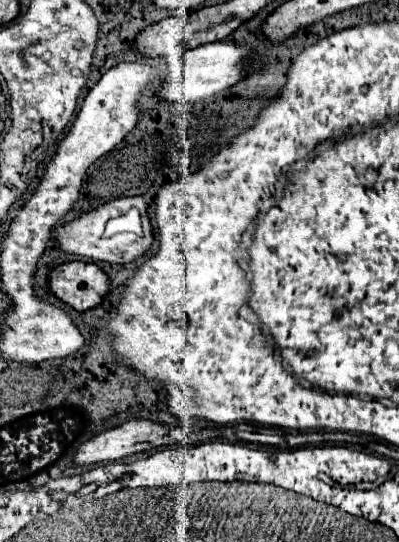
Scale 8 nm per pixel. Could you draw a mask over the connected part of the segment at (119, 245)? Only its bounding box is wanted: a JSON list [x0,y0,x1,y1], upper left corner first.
[55,196,153,264]

